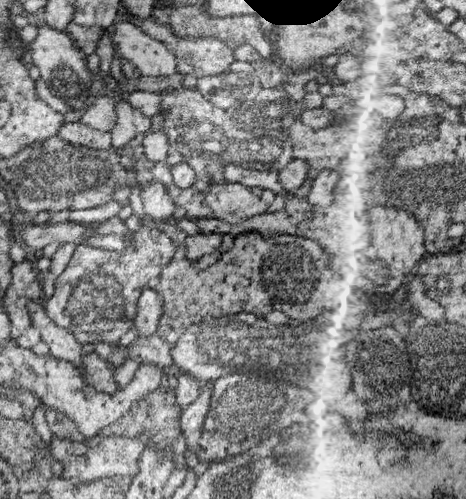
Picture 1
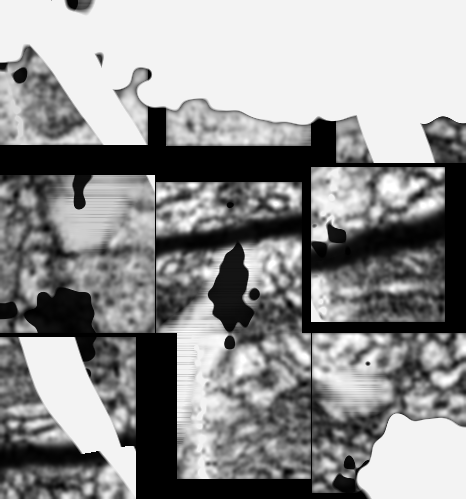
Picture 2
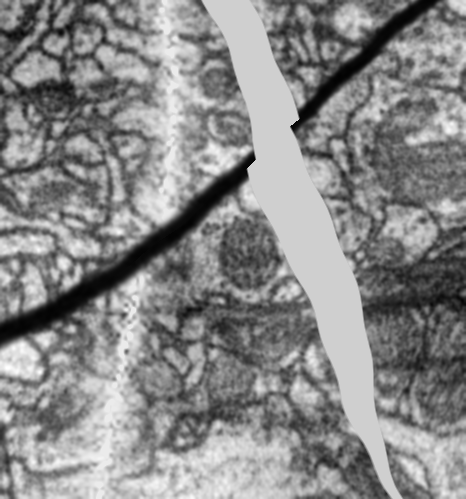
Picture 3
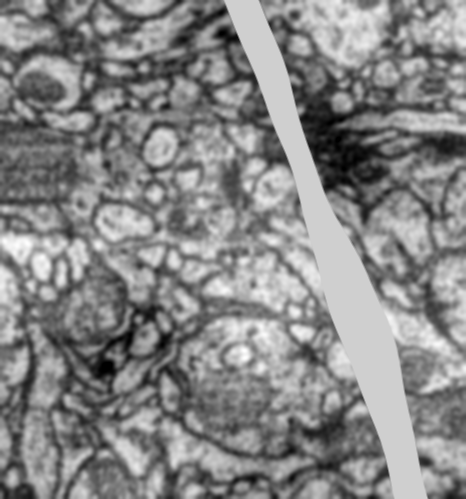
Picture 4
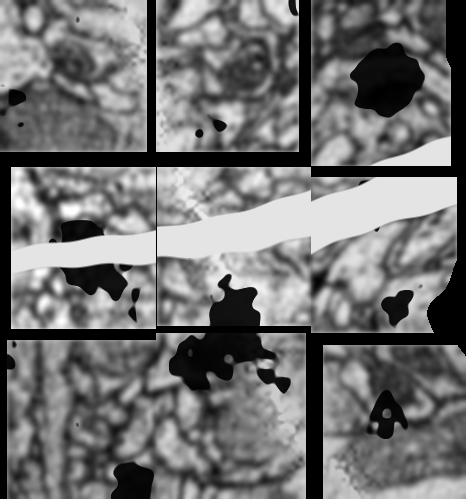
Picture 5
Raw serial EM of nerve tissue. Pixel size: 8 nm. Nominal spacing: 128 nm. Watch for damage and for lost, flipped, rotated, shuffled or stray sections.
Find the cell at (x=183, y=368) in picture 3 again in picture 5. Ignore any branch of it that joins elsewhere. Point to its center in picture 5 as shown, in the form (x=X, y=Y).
(x=189, y=404)

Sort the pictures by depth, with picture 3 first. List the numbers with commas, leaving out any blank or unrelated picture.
3, 1, 2, 5, 4

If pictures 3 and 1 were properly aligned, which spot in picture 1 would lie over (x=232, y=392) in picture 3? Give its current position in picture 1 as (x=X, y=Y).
(x=251, y=421)

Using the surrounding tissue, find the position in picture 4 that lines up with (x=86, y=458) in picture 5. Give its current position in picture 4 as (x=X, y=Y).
(x=65, y=402)

